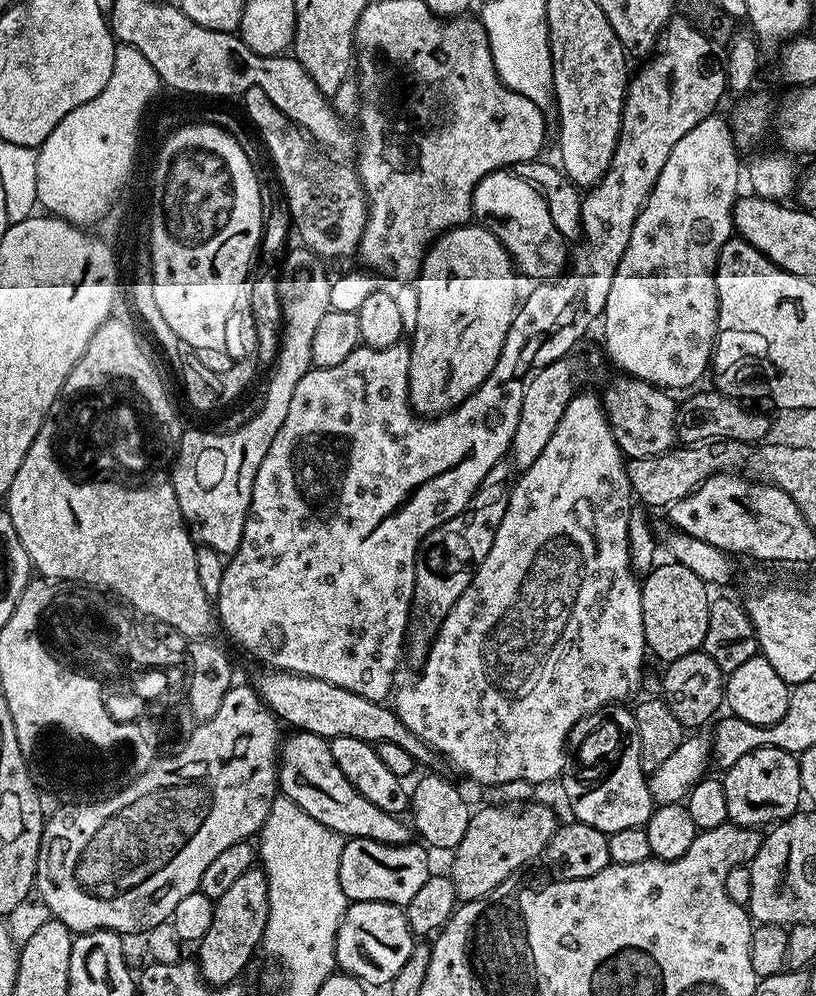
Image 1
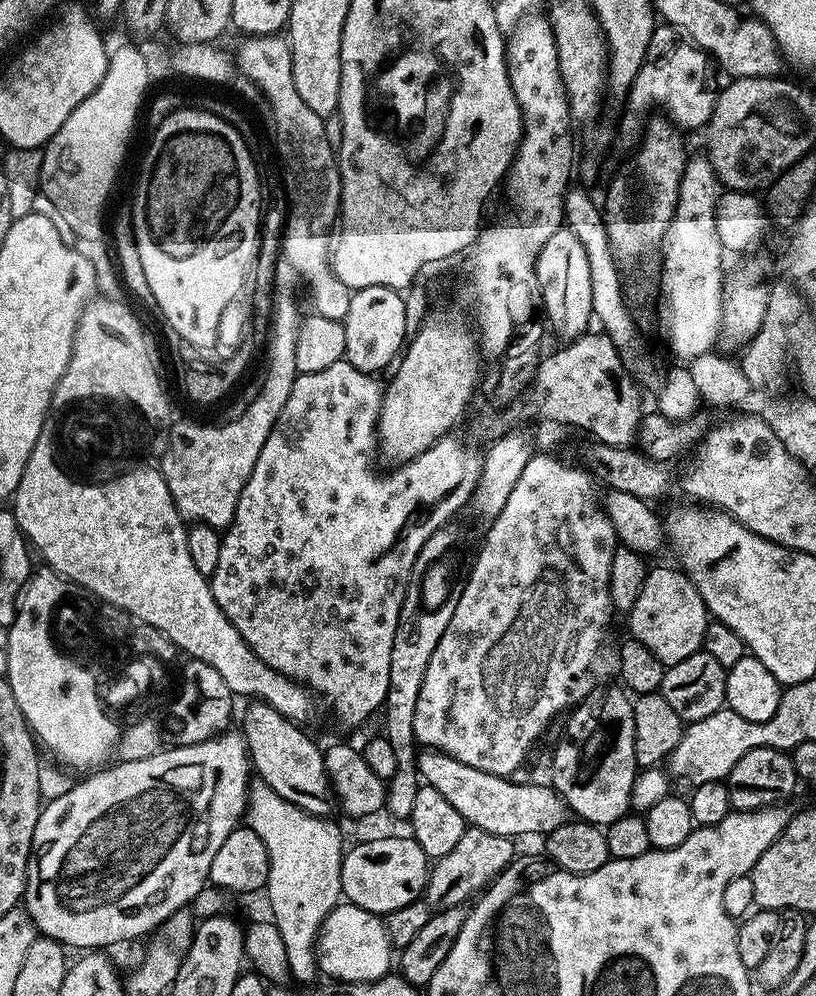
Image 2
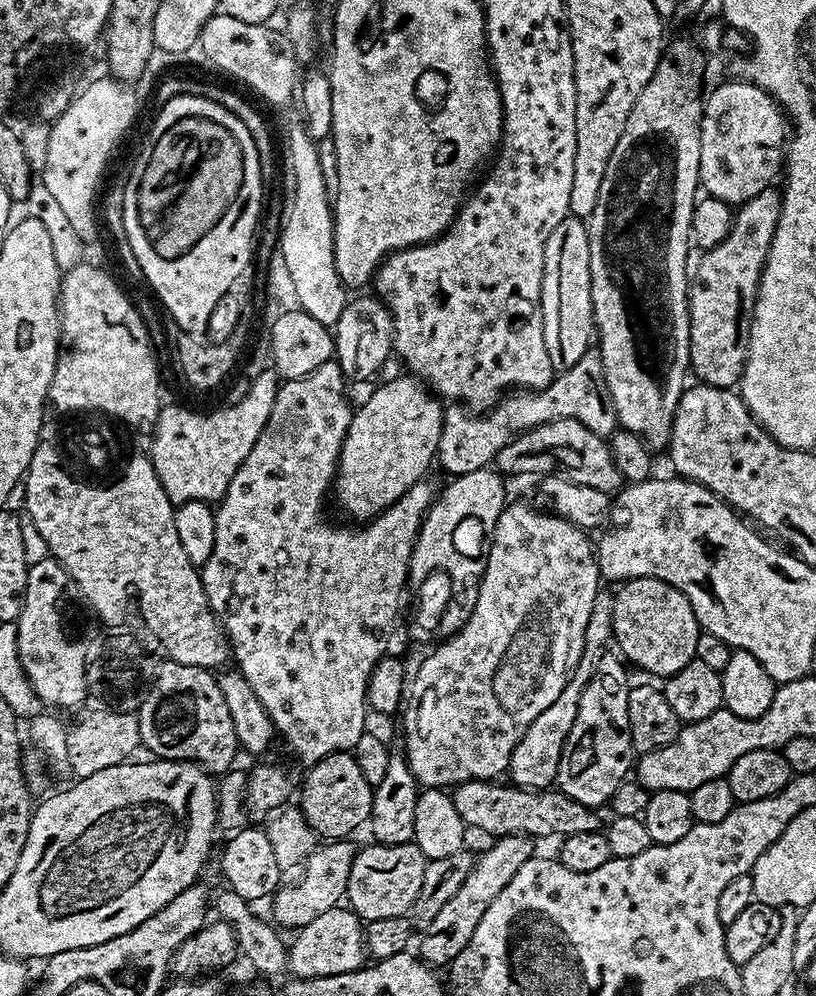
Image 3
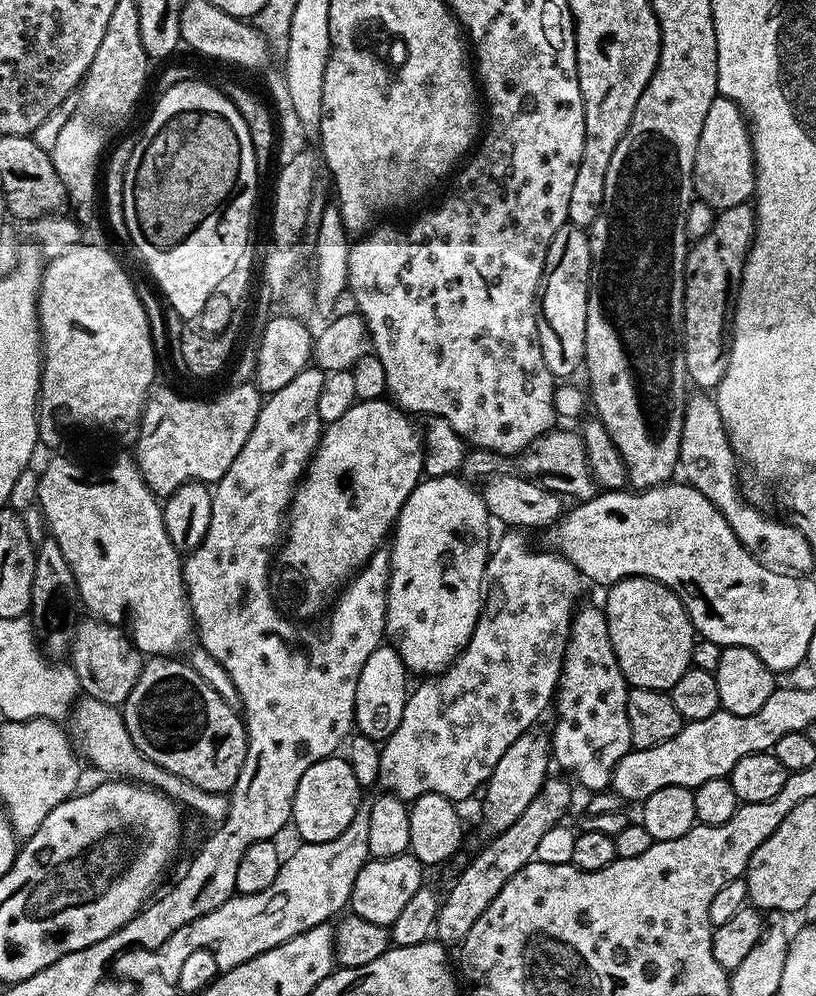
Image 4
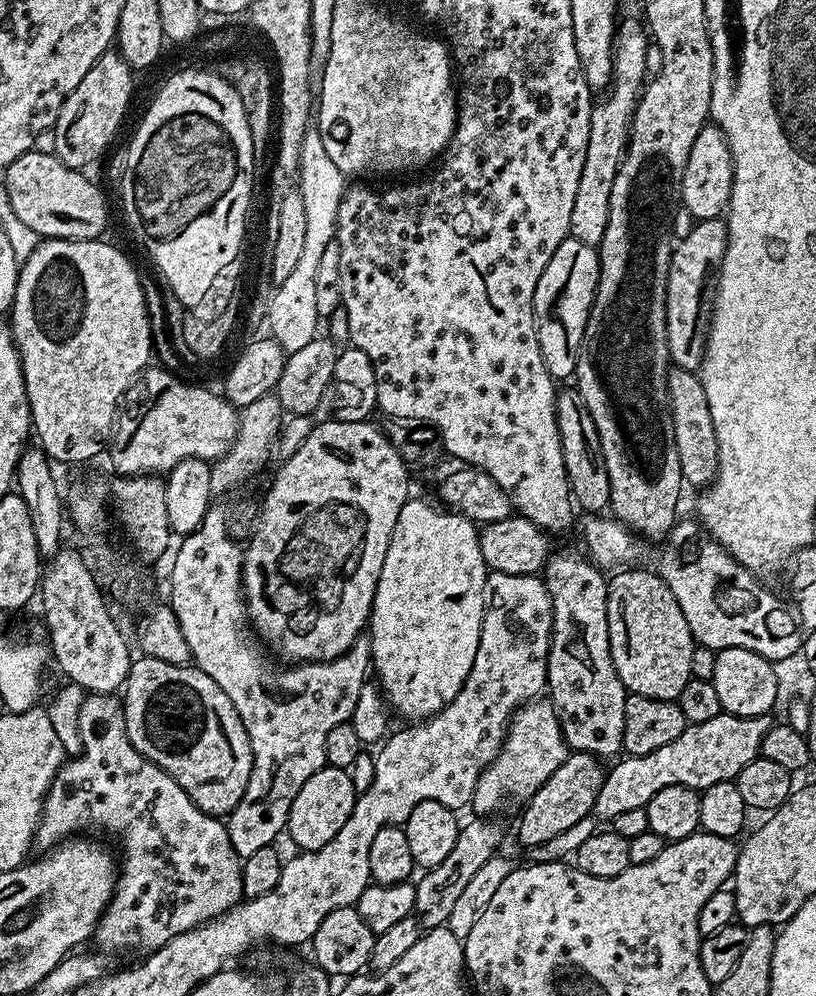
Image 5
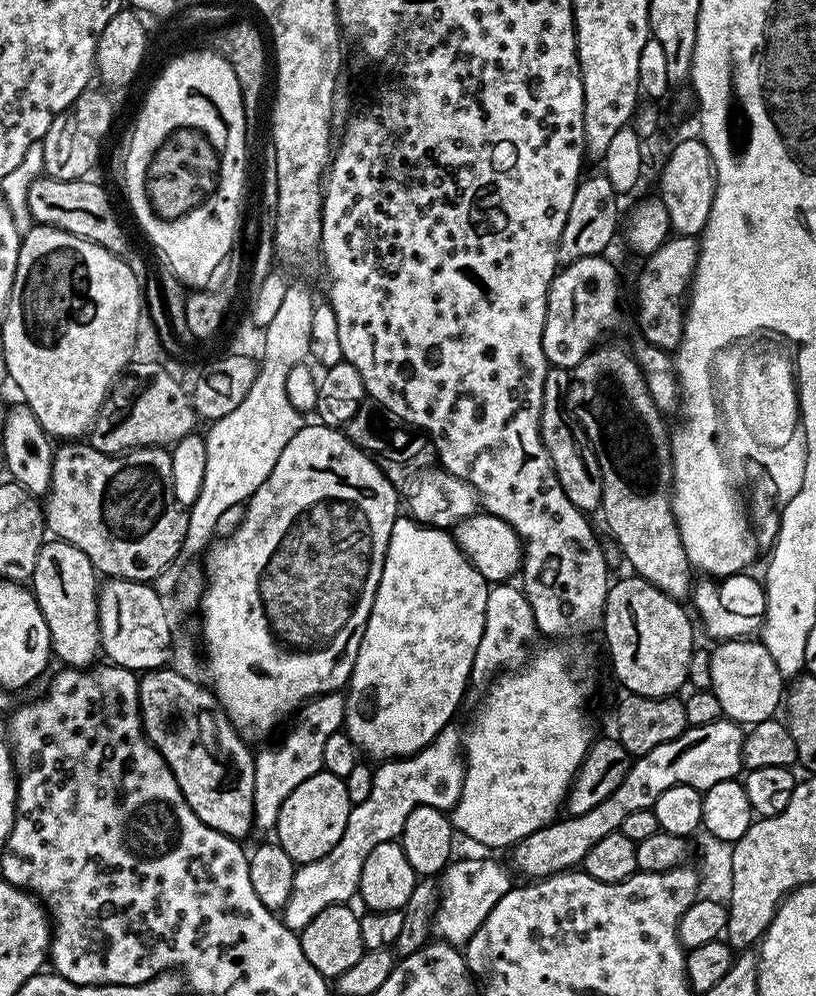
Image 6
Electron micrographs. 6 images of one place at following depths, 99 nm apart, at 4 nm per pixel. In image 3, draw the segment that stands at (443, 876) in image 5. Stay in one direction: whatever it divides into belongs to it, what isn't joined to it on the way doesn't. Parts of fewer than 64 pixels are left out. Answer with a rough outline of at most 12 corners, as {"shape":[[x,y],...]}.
{"shape":[[613,591],[591,606],[566,686],[511,754],[515,787],[549,789],[582,691],[613,639]]}

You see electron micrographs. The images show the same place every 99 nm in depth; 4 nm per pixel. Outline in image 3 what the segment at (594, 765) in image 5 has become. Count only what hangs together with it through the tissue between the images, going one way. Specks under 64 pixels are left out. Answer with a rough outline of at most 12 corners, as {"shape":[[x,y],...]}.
{"shape":[[523,834],[493,839],[423,929],[418,955],[451,965],[490,902],[534,856]]}

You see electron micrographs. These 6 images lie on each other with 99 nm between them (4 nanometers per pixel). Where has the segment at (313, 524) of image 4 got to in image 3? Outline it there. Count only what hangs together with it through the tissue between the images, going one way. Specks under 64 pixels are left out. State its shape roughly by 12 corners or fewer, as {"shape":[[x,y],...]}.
{"shape":[[417,377],[357,407],[334,496],[385,512],[437,459],[444,408]]}

